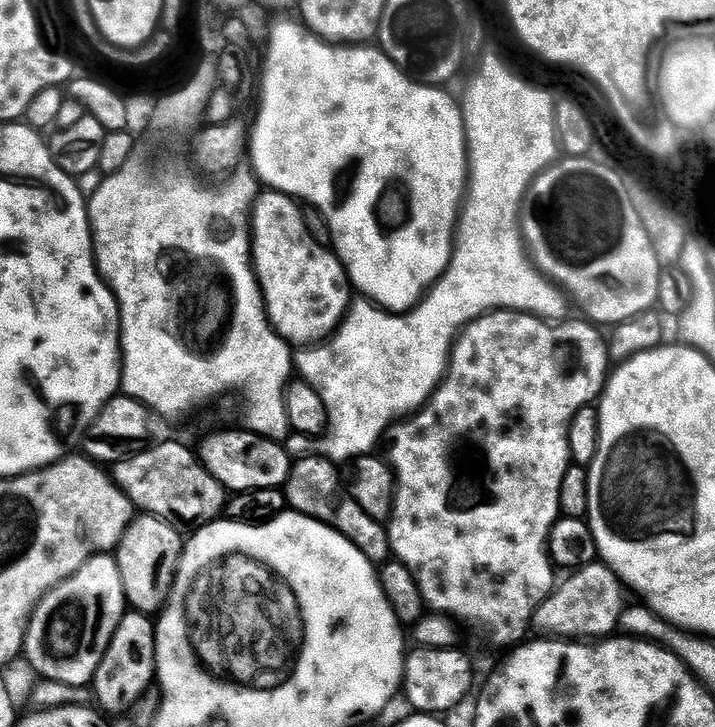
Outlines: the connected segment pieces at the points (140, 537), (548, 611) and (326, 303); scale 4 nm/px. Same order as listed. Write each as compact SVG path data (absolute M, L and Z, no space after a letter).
M140 514L128 523L128 529L120 538L114 549L116 565L122 574L124 599L137 612L156 614L163 609L170 593L173 591L172 575L175 577L180 563L182 536L165 520L157 516Z
M603 562L587 564L584 568L577 568L571 573L569 580L561 579L553 588L552 593L544 599L542 606L534 617L535 627L540 627L541 633L552 638L608 638L620 627L620 616L624 613L625 585L617 578L615 572Z
M264 190L256 196L250 217L250 263L264 295L272 328L292 346L310 346L329 337L350 307L350 281L335 251L314 242L304 221L301 205L284 192Z

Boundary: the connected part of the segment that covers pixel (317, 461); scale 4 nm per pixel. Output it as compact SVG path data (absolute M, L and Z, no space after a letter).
M319 454L297 459L282 489L287 507L330 526L338 534L354 542L354 546L358 546L358 550L362 550L362 554L366 554L373 565L379 566L389 559L391 553L387 527L381 521L370 518L370 514L366 514L366 510L362 510L362 506L354 502L354 498L342 487L341 481L340 484L336 481L336 468L333 461Z

